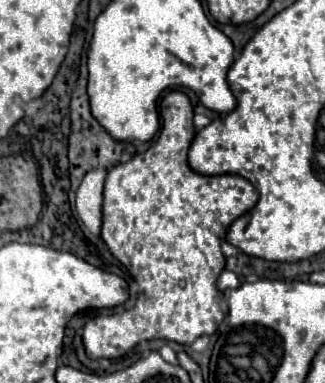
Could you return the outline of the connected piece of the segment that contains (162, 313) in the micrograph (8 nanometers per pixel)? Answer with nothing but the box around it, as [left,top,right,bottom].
[83,90,259,359]

